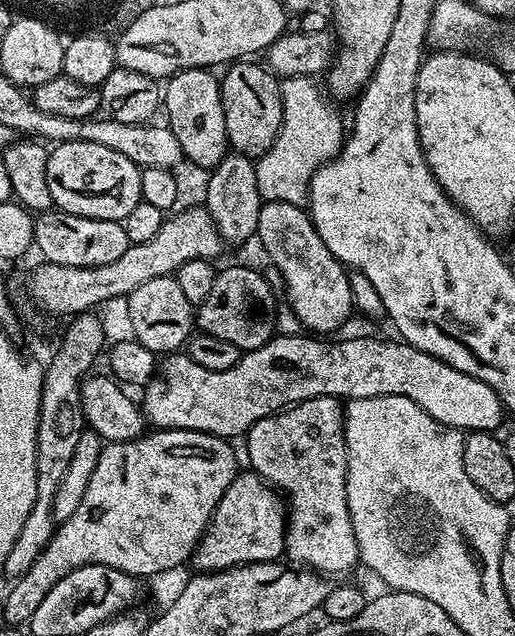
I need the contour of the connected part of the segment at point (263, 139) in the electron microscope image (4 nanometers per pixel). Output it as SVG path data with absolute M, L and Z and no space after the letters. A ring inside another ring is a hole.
M239 60L225 67L226 75L221 75L220 89L222 91L222 107L224 108L224 128L226 129L226 140L231 151L244 155L245 158L253 158L255 160L262 157L264 152L268 152L268 148L272 148L272 144L276 140L276 136L280 132L280 124L282 123L282 84L281 81L265 65L259 64L254 60Z

